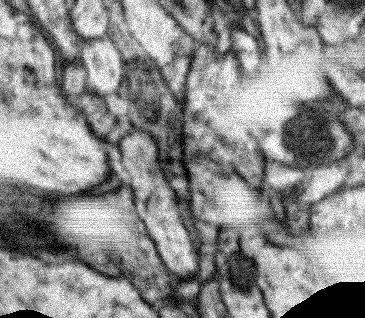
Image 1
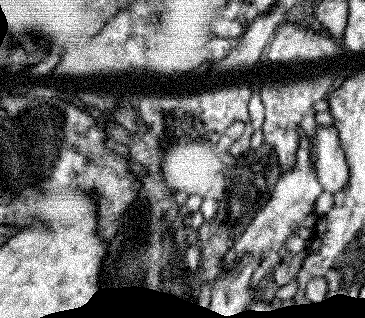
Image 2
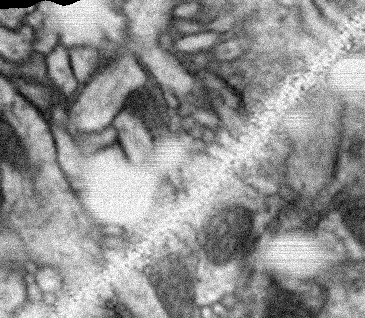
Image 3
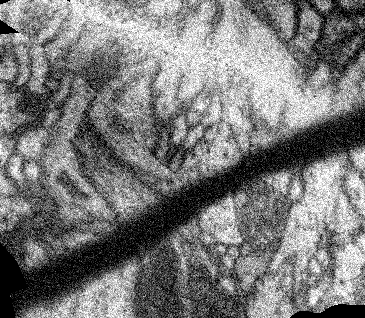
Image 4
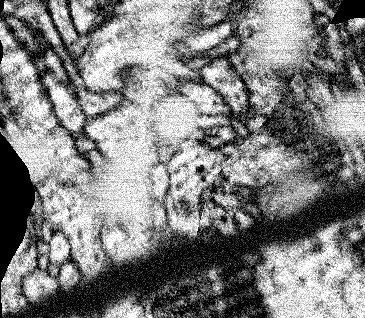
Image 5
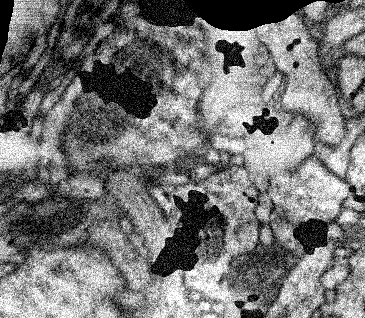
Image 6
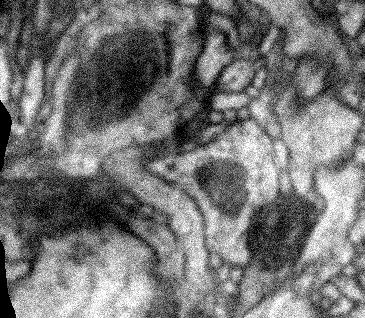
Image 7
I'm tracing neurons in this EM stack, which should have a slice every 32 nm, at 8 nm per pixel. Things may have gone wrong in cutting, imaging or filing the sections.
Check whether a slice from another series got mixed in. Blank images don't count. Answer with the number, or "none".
1

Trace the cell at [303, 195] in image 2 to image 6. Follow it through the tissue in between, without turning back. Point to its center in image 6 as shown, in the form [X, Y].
[301, 293]

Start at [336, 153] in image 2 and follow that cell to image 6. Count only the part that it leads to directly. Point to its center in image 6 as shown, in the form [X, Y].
[336, 276]

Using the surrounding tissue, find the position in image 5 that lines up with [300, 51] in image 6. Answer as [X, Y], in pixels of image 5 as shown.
[136, 2]

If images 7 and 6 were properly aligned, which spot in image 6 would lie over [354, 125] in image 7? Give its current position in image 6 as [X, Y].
[341, 192]

